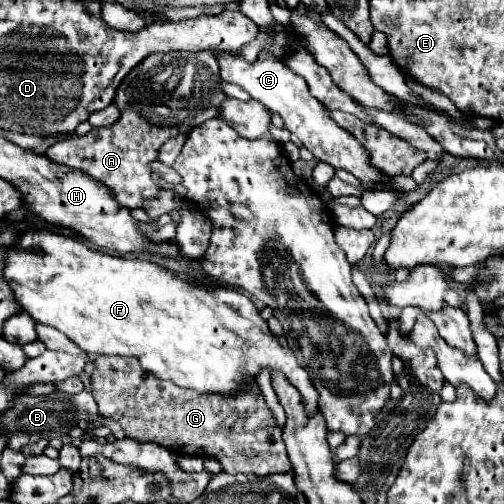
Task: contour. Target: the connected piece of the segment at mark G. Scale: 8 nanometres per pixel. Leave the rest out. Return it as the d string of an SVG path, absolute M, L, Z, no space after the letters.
M99 355L91 375L91 393L99 405L99 413L115 419L123 427L127 439L151 441L171 449L175 455L215 457L229 475L271 475L291 471L281 429L265 405L259 387L237 397L199 395L171 381L159 381L143 373L137 365L127 365L123 357Z

